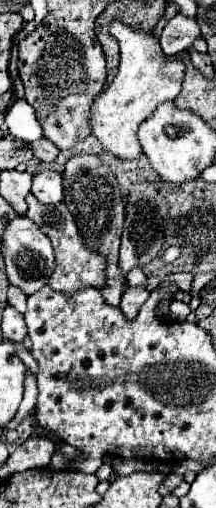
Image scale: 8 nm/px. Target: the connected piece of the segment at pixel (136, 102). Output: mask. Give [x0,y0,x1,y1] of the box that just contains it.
[90,21,184,161]

